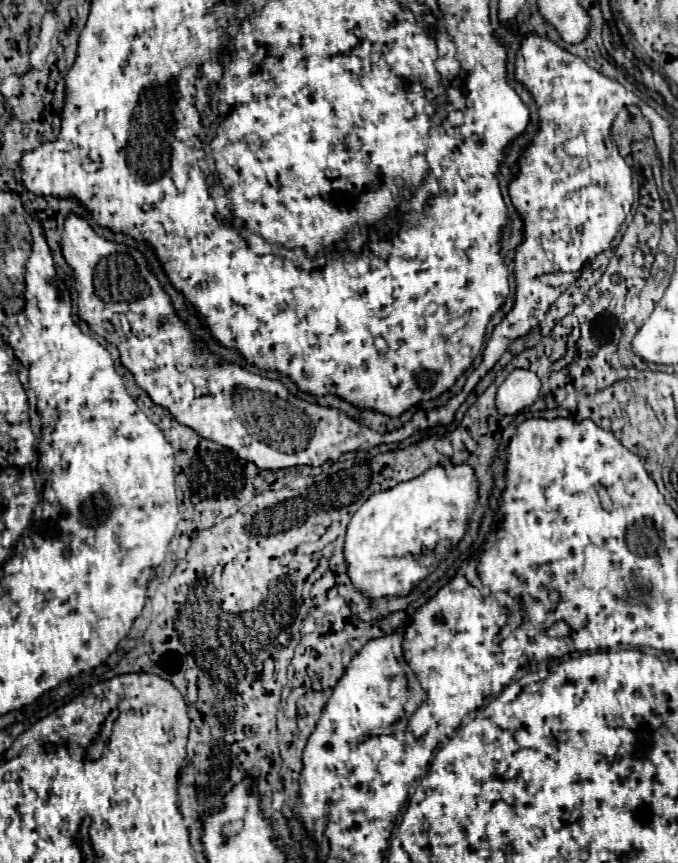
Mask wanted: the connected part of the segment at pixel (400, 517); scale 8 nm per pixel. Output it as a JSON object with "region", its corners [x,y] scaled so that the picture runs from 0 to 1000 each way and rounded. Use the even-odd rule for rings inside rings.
{"region":[[[692,538],[642,540],[624,552],[553,570],[518,600],[509,623],[509,649],[521,679],[544,693],[603,688],[630,665],[627,642],[647,628],[674,630],[686,621],[704,561]]]}

